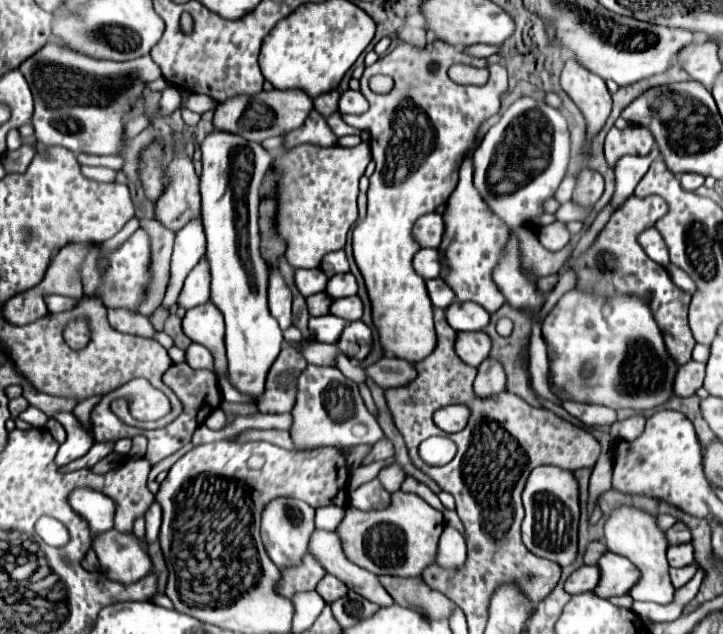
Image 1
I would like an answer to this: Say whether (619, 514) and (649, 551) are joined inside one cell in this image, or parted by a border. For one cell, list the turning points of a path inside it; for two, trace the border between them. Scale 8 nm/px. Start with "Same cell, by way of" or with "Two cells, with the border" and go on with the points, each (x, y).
Same cell, by way of (629, 535)

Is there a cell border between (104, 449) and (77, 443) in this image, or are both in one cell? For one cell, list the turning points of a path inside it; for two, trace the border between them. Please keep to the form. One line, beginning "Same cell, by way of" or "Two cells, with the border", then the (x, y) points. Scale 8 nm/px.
Two cells, with the border (59, 467), (85, 456), (90, 451), (90, 448), (92, 448), (94, 442)

